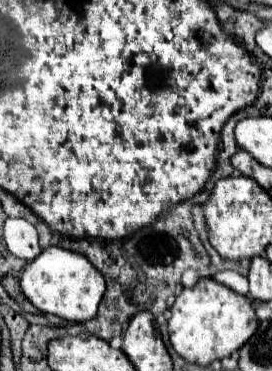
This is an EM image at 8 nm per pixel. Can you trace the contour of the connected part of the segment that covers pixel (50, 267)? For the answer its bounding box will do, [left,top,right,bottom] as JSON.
[21,248,105,322]

